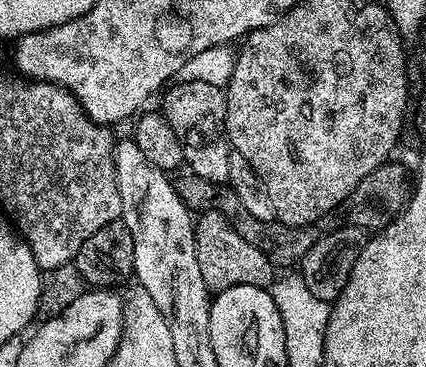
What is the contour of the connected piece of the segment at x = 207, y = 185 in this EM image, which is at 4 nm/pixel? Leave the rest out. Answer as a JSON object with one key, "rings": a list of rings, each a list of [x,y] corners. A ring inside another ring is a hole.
{"rings":[[[185,174],[185,177],[181,181],[179,179],[176,181],[175,187],[181,201],[194,214],[229,210],[229,207],[232,206],[233,212],[231,211],[231,219],[234,230],[243,238],[247,238],[247,242],[251,242],[251,246],[259,246],[259,250],[263,250],[263,254],[274,266],[281,266],[281,264],[296,265],[305,257],[307,250],[311,250],[311,246],[322,235],[317,223],[304,224],[302,228],[292,228],[289,224],[282,224],[276,218],[271,220],[251,218],[251,213],[243,207],[243,202],[237,200],[237,196],[232,188],[225,184],[207,182],[207,178]]]}

